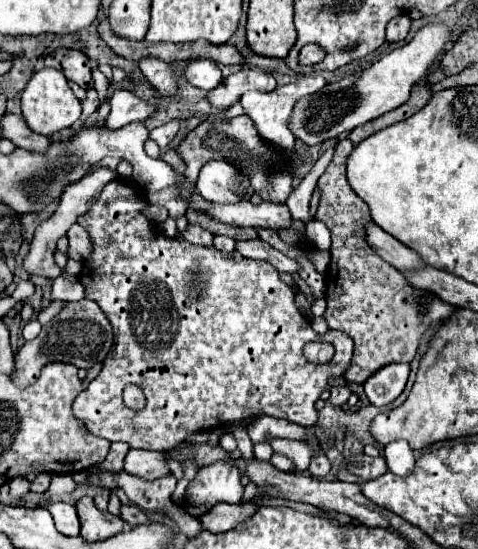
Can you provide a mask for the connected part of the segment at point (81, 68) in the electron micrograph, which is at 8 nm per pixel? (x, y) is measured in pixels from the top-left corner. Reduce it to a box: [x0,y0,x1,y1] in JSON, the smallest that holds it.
[45,48,93,90]

